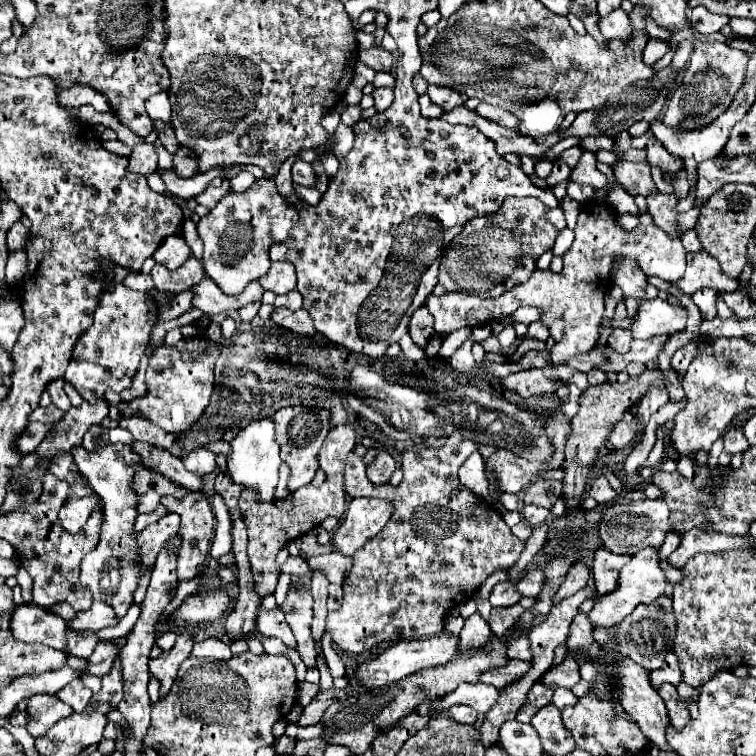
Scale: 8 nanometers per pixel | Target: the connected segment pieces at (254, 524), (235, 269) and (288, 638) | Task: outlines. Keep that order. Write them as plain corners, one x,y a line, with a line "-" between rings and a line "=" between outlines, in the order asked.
351,423
339,425
329,433
329,445
323,445
319,453
319,465
327,475
327,481
315,489
311,485
305,485
291,493
285,499
275,499
271,503
257,503
257,493
245,489
240,495
239,509
245,515
249,542
247,555
249,555
249,567
255,581
255,591
259,597
275,593
279,569
275,565
279,549
283,549
289,541
295,537
303,537
313,527
321,525
327,517
343,519
345,515
345,495
343,495
343,469
345,469
345,457
355,447
355,427
=
267,177
257,179
243,193
243,205
241,197
233,201
229,195
223,197
221,205
219,211
211,211
197,223
197,233
203,241
203,263
207,275
225,295
239,295
247,283
261,279
269,271
271,243
289,237
291,227
297,223
297,211
287,205
287,199
277,193
273,179
=
259,607
257,619
255,619
255,631
261,633
263,637
279,637
287,647
297,645
281,609
265,611
263,607

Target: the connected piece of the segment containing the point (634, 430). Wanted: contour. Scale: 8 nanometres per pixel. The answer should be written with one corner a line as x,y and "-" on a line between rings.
627,411
625,417
615,425
615,429
611,431
609,439
607,439
607,449
613,451
613,449
623,449
625,445
633,443
635,437
639,433
639,423
637,419

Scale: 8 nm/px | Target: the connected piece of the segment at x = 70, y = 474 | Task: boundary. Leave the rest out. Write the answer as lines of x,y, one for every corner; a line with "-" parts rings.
61,453
51,461
49,473
53,473
57,479
67,481
67,483
75,483
75,479
79,477
79,469
75,467
75,459
71,453

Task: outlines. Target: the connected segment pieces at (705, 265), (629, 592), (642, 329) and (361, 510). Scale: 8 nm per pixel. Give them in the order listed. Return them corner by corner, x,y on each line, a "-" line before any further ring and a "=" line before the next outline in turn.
697,251
687,255
687,271
685,277
677,281
677,287
685,295
693,295
695,291
709,287
715,291
735,291
737,279
727,277
721,271
721,265
707,251
=
645,547
643,551
639,551
637,555
631,557
631,561
627,563
627,567
621,569
621,579
619,579
619,587
617,591
599,597
599,601
595,603
593,611
589,613
593,625
599,627
611,627
621,623
641,601
655,601
659,595
665,595
667,591
667,579
665,573
659,567
659,557
657,557
657,549
655,547
=
663,299
643,301
641,311
633,319
635,323
631,333
635,339
649,339
655,335
673,335
685,329
687,309
677,309
=
359,497
353,499
343,523
335,531
333,543
335,551
343,555
353,555
359,547
365,545
367,539
375,537
385,523
393,515
391,499
377,499
377,497

